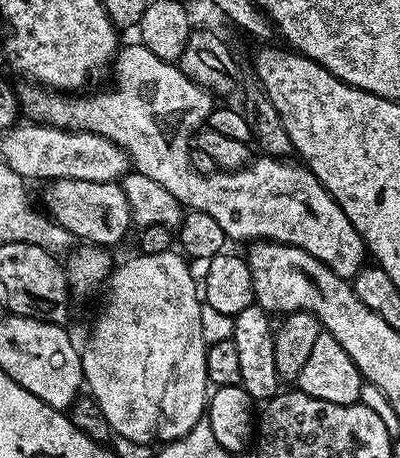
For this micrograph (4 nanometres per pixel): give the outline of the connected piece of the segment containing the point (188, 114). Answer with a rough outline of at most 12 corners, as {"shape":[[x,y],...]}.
{"shape":[[144,45],[112,86],[18,89],[29,122],[110,139],[225,238],[355,278],[366,246],[308,168],[184,157],[213,94]]}

